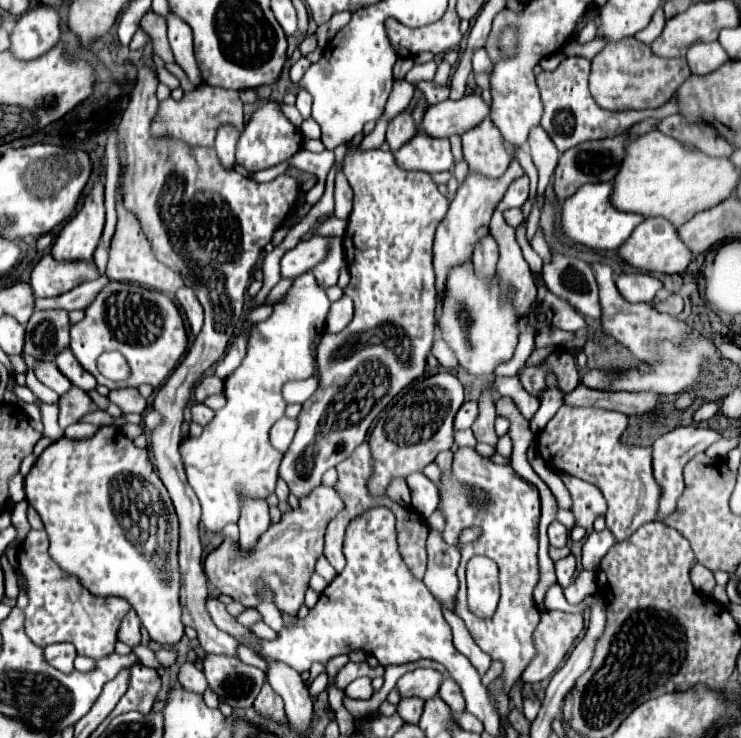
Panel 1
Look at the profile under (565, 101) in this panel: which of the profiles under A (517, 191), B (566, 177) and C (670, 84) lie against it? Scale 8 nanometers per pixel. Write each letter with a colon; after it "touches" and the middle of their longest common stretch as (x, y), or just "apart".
A: apart
B: touches (592, 140)
C: touches (616, 110)

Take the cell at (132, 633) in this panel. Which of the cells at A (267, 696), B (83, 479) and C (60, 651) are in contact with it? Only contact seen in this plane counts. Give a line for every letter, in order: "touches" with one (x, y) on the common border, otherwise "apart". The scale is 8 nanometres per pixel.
A: apart
B: touches (138, 618)
C: apart

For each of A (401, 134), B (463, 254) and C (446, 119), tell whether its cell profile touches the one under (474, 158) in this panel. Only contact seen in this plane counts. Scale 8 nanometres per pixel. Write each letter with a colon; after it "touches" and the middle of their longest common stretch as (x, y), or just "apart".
A: apart
B: touches (488, 177)
C: touches (475, 126)

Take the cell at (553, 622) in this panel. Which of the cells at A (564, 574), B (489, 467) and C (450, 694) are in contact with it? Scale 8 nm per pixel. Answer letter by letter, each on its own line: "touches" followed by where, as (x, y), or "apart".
A: apart
B: touches (533, 644)
C: apart

